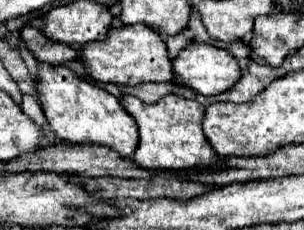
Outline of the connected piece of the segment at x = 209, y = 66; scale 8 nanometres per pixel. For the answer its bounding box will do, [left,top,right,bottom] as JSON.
[174,43,242,95]

